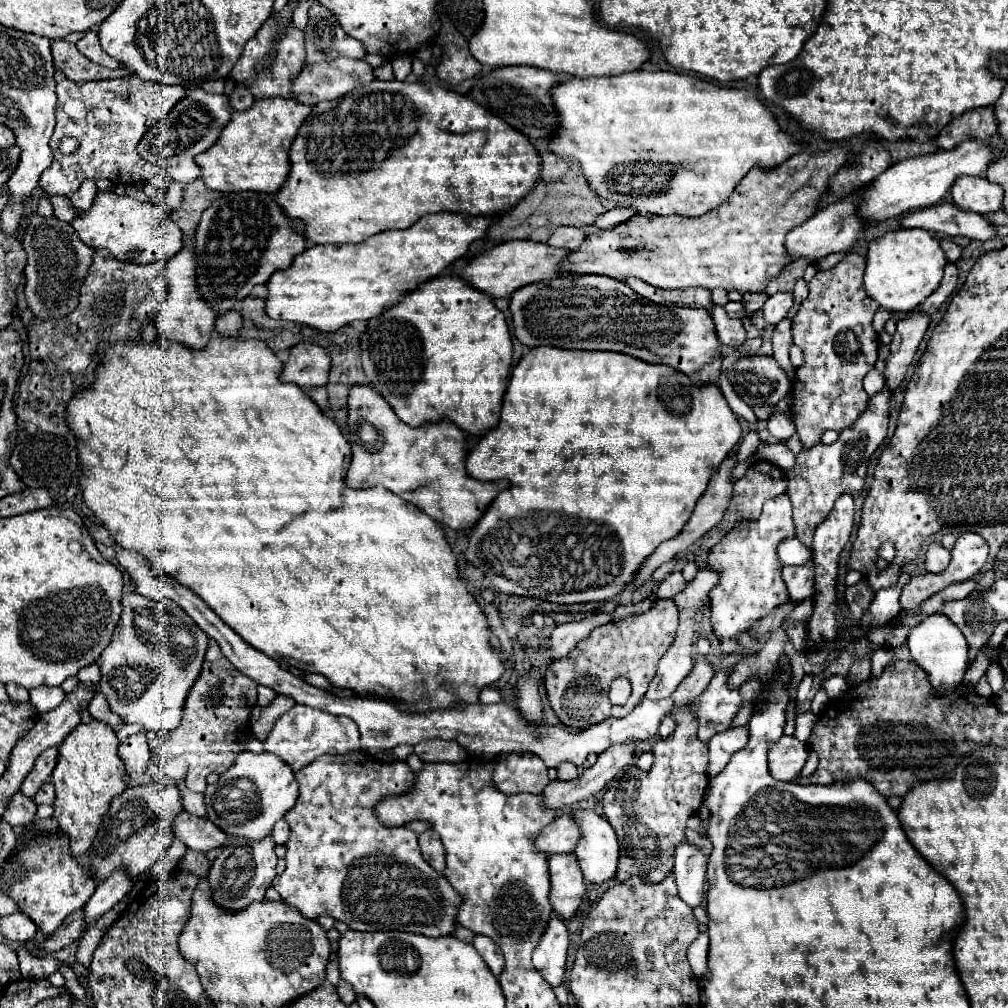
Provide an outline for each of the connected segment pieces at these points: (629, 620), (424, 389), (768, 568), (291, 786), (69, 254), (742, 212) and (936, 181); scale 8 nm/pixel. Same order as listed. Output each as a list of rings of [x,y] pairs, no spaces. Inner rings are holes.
[[[655,599],[645,615],[631,615],[619,621],[597,627],[585,641],[563,659],[553,661],[547,667],[543,685],[547,689],[547,699],[565,727],[587,729],[601,723],[607,717],[625,717],[643,699],[651,679],[657,671],[657,661],[667,653],[669,645],[675,641],[679,624],[679,612],[673,599]],[[617,677],[627,677],[633,685],[633,693],[623,707],[613,707],[609,703],[609,685]]]
[[[455,275],[449,277],[435,277],[427,283],[423,283],[421,287],[417,287],[415,291],[407,293],[403,297],[403,301],[397,307],[391,307],[389,311],[385,311],[383,315],[369,319],[367,331],[361,335],[361,359],[363,359],[363,369],[365,375],[371,381],[371,387],[393,407],[393,411],[397,413],[397,417],[411,425],[411,427],[421,427],[425,423],[439,423],[443,417],[453,421],[459,429],[463,429],[465,433],[483,437],[487,431],[495,429],[499,423],[499,411],[501,411],[501,399],[503,393],[507,389],[507,381],[509,381],[509,369],[511,369],[511,355],[513,355],[513,343],[511,343],[511,335],[509,335],[509,327],[505,323],[505,315],[495,307],[495,303],[491,301],[491,297],[487,297],[485,293],[469,287],[463,279],[457,279]]]
[[[783,493],[763,505],[759,521],[741,521],[727,537],[709,553],[709,567],[721,573],[721,581],[711,589],[711,625],[719,639],[731,639],[747,631],[753,621],[763,619],[773,607],[783,605],[789,595],[781,579],[781,561],[777,561],[777,545],[791,535],[793,517],[791,501]]]
[[[243,751],[237,755],[233,765],[219,775],[219,781],[215,785],[207,785],[207,819],[231,837],[247,837],[253,841],[265,839],[265,835],[271,835],[273,825],[283,819],[283,815],[295,805],[299,795],[297,787],[299,785],[291,767],[279,757],[271,753],[255,755],[251,751]],[[237,779],[247,779],[255,787],[227,787]]]
[[[37,213],[27,215],[27,227],[21,245],[27,251],[25,297],[31,313],[43,321],[67,317],[79,305],[79,285],[87,277],[95,249],[81,243],[69,223],[63,223],[55,217],[45,219]]]
[[[833,147],[829,151],[819,151],[811,155],[805,152],[798,153],[769,171],[753,167],[753,171],[737,183],[733,195],[713,211],[695,219],[679,215],[669,215],[669,217],[635,215],[613,229],[597,229],[587,235],[587,239],[577,251],[569,253],[567,259],[561,261],[559,271],[569,277],[605,275],[617,281],[627,281],[629,277],[637,277],[659,289],[723,287],[727,291],[735,289],[739,293],[761,293],[767,287],[767,283],[775,279],[781,269],[789,265],[789,257],[785,257],[785,247],[783,247],[785,235],[797,225],[805,223],[809,217],[813,217],[821,195],[827,191],[829,177],[837,171],[837,167],[843,167],[845,161],[847,161],[847,149]]]
[[[965,141],[953,151],[937,151],[933,155],[899,161],[891,165],[885,173],[881,173],[865,189],[865,193],[861,193],[861,205],[857,205],[857,213],[861,213],[861,217],[865,217],[869,225],[873,225],[903,215],[911,209],[931,207],[945,195],[945,191],[949,191],[957,175],[981,175],[991,161],[993,149],[979,141]]]

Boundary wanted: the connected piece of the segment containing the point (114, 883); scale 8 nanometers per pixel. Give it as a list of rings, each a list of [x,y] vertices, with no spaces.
[[[121,869],[113,877],[107,877],[105,881],[99,881],[93,897],[85,905],[87,925],[95,923],[103,913],[107,913],[115,903],[119,903],[131,891],[131,887],[133,887],[133,879],[127,877],[125,869]]]

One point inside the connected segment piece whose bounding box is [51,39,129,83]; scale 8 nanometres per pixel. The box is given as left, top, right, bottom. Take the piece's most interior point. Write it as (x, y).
(74, 65)

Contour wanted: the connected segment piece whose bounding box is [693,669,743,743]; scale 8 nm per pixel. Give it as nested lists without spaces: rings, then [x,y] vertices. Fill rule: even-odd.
[[[723,669],[713,675],[709,689],[701,693],[701,701],[693,705],[693,713],[699,721],[697,739],[707,743],[715,733],[729,729],[733,717],[743,707],[741,693],[737,689],[727,687],[727,679],[733,669]]]

